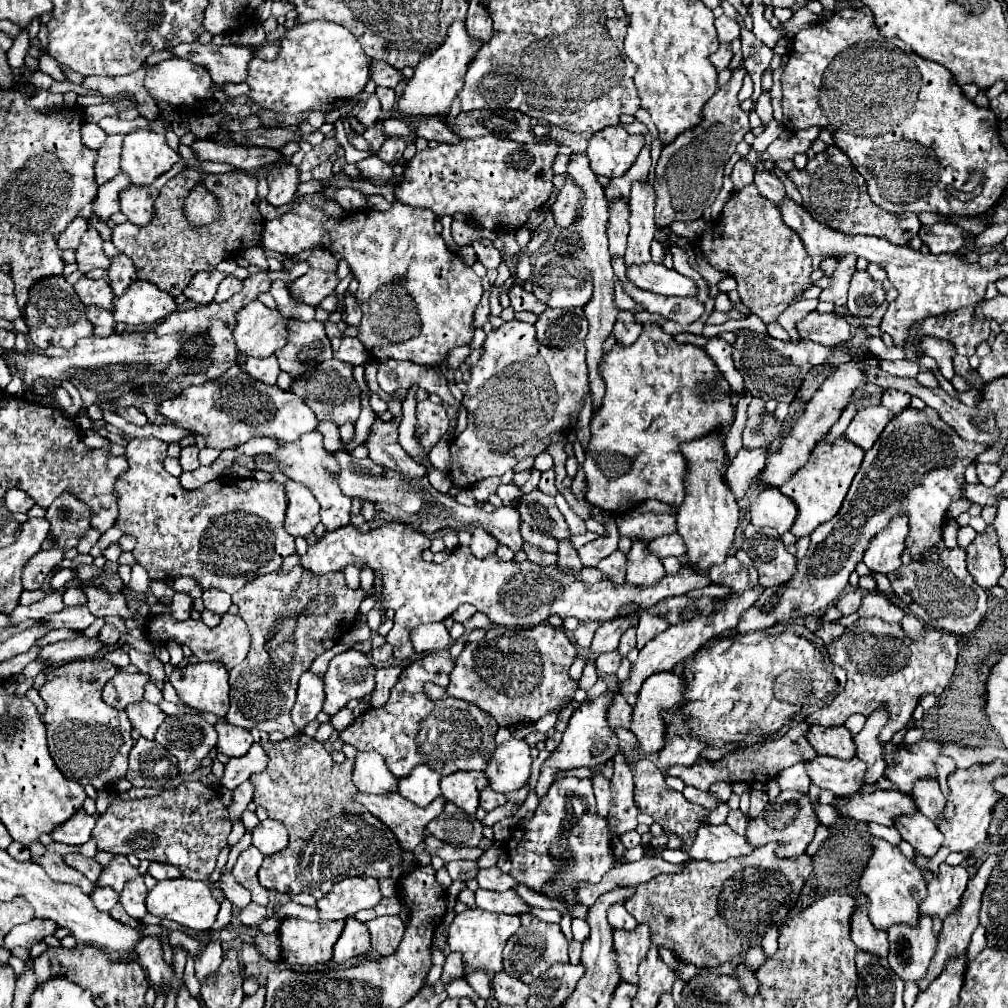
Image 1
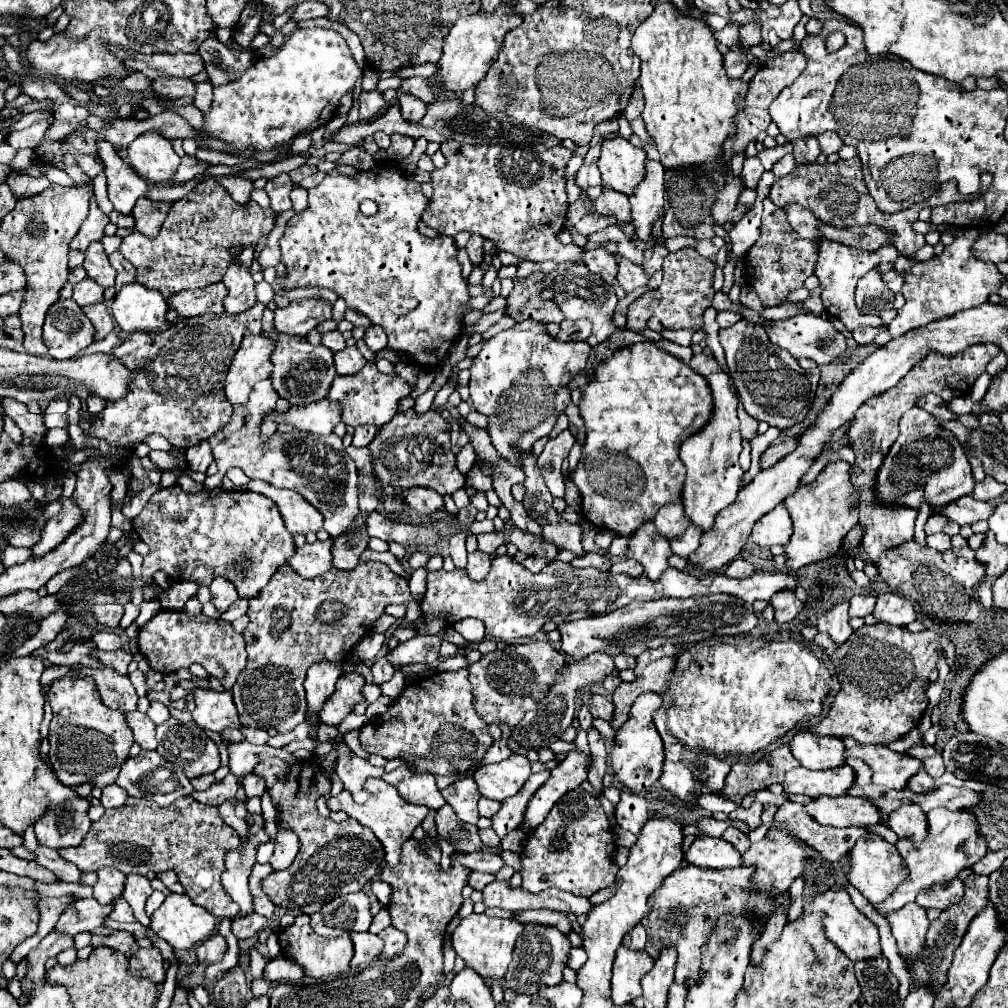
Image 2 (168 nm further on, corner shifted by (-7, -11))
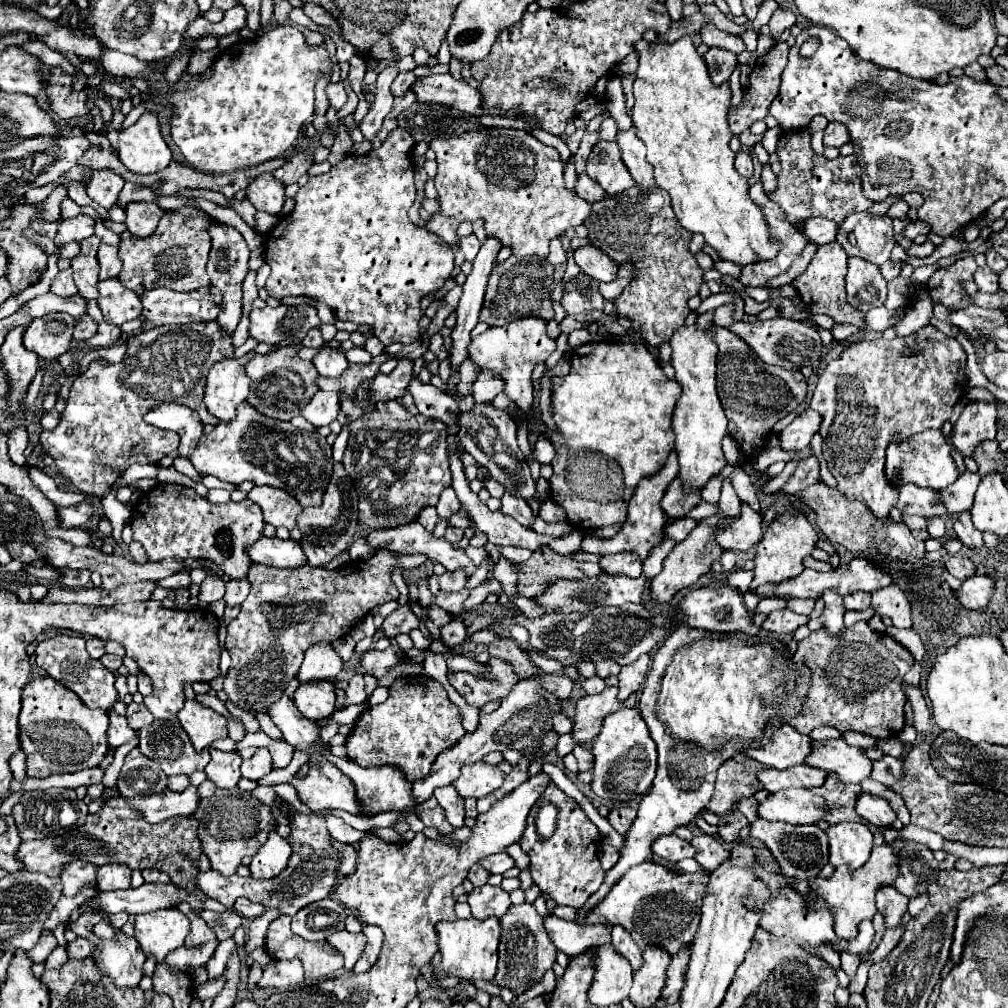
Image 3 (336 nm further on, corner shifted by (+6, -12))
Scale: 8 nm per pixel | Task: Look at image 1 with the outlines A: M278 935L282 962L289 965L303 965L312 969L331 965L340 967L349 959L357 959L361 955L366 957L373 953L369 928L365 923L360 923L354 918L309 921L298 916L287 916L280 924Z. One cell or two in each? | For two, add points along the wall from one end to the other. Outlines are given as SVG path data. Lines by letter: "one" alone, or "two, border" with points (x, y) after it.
A: two, border (344, 920), (344, 927), (333, 945), (331, 958), (333, 964)

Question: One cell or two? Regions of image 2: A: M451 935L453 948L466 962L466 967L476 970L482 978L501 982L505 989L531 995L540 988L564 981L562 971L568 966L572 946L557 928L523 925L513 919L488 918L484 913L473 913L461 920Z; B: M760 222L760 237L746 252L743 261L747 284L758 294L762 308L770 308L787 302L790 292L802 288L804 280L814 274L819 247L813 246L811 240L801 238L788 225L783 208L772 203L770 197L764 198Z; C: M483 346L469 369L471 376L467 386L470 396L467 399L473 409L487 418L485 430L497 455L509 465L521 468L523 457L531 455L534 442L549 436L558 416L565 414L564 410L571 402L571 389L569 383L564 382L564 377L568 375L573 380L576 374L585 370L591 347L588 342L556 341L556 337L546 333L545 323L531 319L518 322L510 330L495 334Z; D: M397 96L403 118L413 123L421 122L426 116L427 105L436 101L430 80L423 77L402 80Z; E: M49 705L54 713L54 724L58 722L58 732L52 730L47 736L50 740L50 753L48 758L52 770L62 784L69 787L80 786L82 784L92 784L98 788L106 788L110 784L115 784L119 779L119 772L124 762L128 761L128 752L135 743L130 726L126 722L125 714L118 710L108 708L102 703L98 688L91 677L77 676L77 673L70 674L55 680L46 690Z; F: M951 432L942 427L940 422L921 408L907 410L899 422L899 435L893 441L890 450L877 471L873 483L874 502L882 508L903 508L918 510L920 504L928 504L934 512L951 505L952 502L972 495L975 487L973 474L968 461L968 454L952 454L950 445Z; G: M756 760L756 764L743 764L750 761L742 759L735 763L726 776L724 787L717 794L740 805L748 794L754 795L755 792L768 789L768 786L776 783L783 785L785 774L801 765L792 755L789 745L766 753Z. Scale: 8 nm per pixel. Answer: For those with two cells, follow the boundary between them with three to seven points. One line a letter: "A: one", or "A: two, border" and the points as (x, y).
A: two, border (524, 925), (514, 944), (511, 960), (507, 965), (501, 982)
B: one
C: one
D: two, border (399, 89), (418, 97), (427, 104)
E: one
F: one
G: one

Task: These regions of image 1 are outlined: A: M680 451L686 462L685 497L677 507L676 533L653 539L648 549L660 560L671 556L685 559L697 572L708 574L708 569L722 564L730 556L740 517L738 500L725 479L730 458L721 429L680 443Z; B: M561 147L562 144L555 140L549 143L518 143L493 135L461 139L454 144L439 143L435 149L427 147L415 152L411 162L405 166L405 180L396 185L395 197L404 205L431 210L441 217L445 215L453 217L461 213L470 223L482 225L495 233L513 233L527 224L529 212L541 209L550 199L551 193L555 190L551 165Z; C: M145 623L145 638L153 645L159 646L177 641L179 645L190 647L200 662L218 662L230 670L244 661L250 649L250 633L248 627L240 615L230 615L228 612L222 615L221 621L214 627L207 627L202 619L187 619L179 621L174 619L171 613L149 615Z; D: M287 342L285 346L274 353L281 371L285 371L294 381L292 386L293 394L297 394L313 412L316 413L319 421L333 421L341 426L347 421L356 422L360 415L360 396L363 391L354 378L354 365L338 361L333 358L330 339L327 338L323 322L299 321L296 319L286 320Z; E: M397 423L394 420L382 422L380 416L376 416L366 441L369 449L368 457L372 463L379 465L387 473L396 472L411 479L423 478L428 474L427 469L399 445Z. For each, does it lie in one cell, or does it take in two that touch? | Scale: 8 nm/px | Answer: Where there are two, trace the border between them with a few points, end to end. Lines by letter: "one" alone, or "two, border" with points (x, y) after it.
A: two, border (676, 531), (685, 545), (685, 558)
B: one
C: one
D: two, border (332, 358), (312, 366), (298, 379), (293, 380)
E: one

